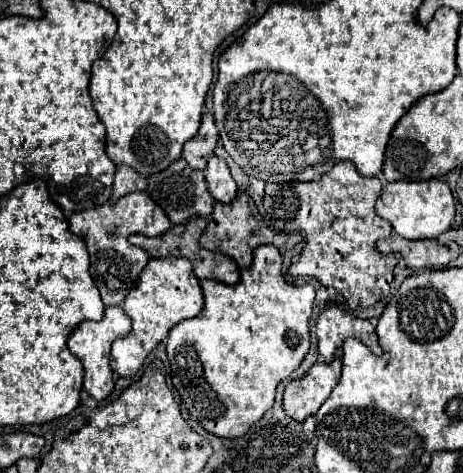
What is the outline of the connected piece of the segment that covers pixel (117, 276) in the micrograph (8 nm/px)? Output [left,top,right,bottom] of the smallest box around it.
[68,192,170,306]

